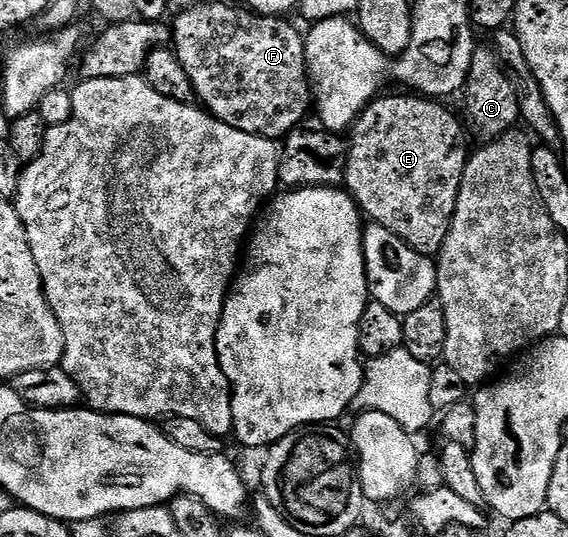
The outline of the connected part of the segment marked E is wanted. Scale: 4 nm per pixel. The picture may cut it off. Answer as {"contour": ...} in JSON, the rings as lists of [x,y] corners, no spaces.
{"contour":[[[415,93],[403,94],[407,95],[384,94],[372,99],[350,128],[345,187],[370,222],[391,230],[421,254],[435,257],[449,233],[457,209],[457,197],[469,158],[469,135],[464,120],[460,116],[458,119],[449,108],[442,107],[439,104],[442,102]]]}

